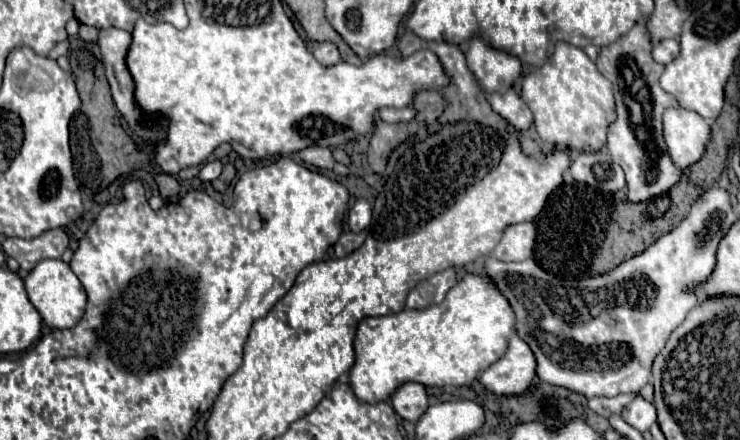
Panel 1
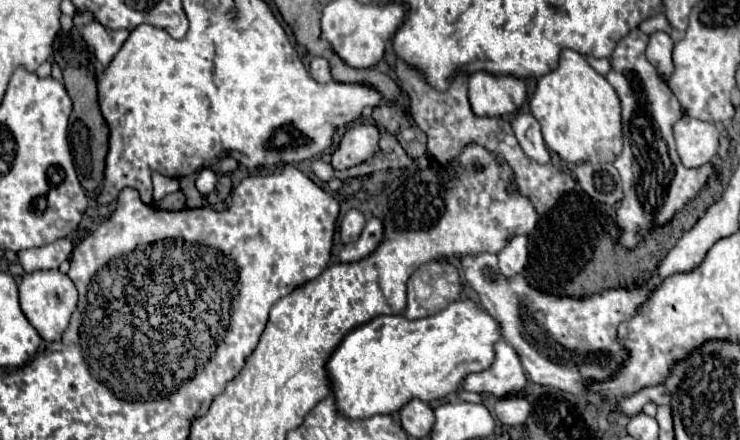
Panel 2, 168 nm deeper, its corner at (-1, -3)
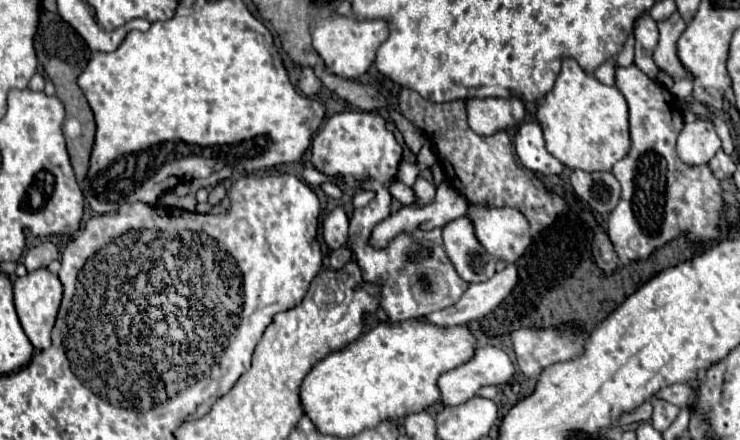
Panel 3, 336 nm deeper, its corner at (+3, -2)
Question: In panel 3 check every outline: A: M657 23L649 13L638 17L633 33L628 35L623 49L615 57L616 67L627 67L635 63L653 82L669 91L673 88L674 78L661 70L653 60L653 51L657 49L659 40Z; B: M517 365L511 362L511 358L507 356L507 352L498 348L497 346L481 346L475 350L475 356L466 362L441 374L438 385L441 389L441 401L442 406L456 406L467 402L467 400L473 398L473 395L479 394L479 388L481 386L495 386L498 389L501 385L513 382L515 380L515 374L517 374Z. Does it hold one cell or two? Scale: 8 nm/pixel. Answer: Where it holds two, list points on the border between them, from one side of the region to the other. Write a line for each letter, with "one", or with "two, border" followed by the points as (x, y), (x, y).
A: two, border (633, 33), (634, 48), (634, 62)
B: one

